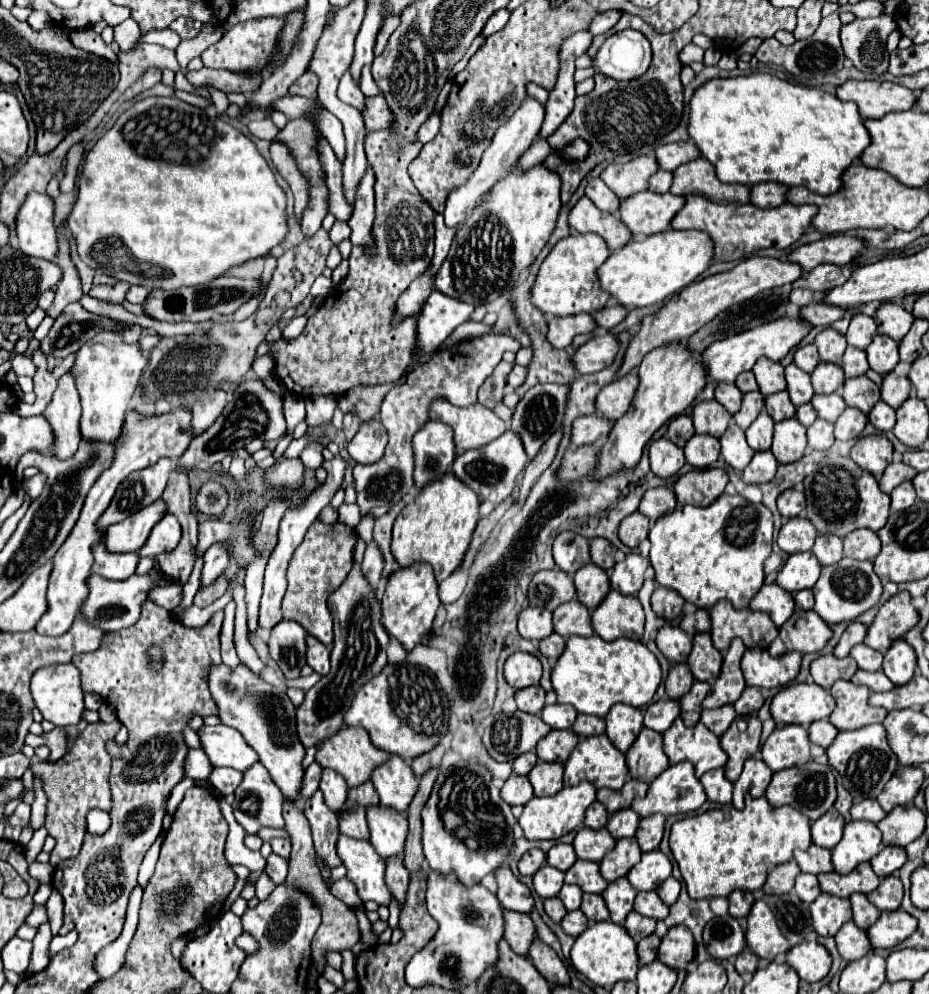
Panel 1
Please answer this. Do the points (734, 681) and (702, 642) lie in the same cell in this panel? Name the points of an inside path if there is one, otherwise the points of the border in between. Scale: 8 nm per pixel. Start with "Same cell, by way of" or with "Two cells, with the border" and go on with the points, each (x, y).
Two cells, with the border (711, 685), (713, 685), (713, 683), (716, 681), (716, 678), (718, 678), (718, 676), (720, 675), (723, 664), (723, 655)

